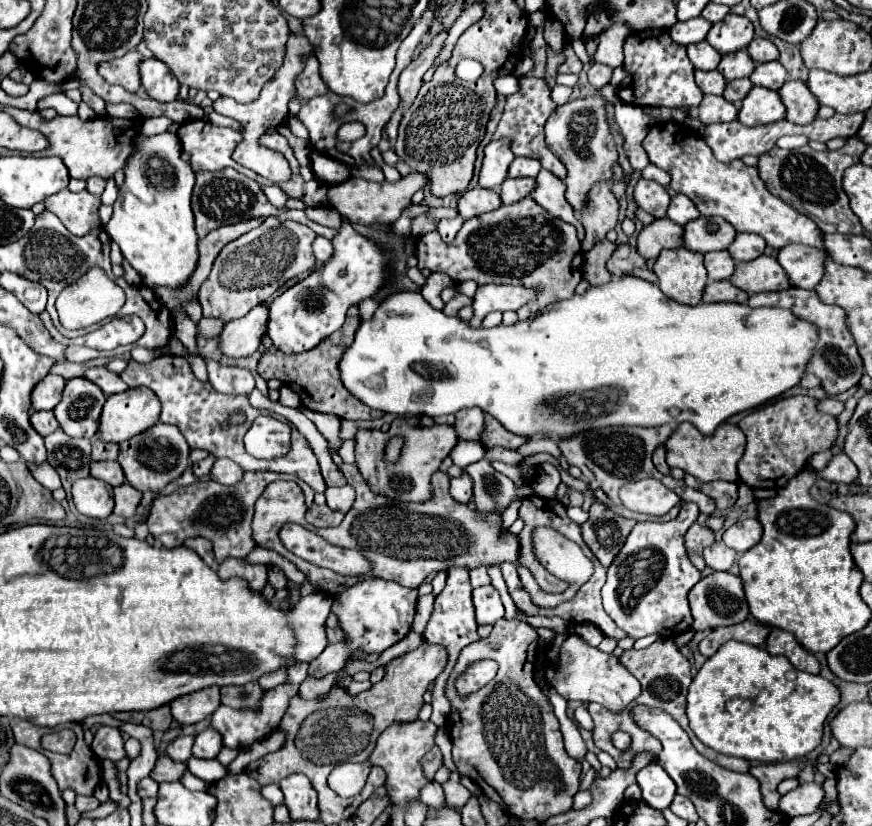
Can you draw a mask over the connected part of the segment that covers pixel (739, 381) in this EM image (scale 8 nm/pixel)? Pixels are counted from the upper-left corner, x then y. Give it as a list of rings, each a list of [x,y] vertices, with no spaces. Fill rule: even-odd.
[[[624,276],[624,278],[612,278],[604,286],[590,286],[584,294],[574,294],[572,298],[564,302],[554,302],[548,308],[540,310],[540,314],[534,314],[532,318],[524,322],[516,322],[512,326],[494,326],[494,328],[472,328],[468,322],[464,322],[458,316],[446,316],[442,310],[432,308],[422,294],[418,292],[398,292],[388,296],[380,308],[374,312],[372,320],[366,320],[360,324],[356,338],[352,346],[344,352],[340,360],[340,378],[344,388],[352,396],[356,396],[366,406],[394,414],[394,416],[446,416],[456,414],[462,408],[480,408],[482,412],[494,416],[508,432],[518,434],[526,440],[534,440],[538,436],[564,440],[572,438],[576,434],[588,432],[588,430],[600,430],[608,426],[642,426],[642,428],[658,428],[668,422],[690,422],[694,424],[702,434],[712,434],[722,422],[726,422],[730,416],[756,408],[764,404],[770,398],[780,396],[788,388],[796,386],[804,374],[804,368],[812,356],[812,350],[816,348],[816,326],[810,322],[804,322],[802,318],[796,318],[790,314],[790,310],[782,308],[750,308],[746,304],[734,304],[734,302],[716,302],[716,304],[704,304],[698,306],[686,306],[678,304],[676,300],[668,298],[656,284],[644,282],[636,276]]]

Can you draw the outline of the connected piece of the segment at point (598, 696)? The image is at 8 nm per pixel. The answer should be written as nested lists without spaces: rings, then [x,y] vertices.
[[[556,634],[546,648],[546,682],[566,700],[598,702],[610,712],[622,712],[640,696],[640,682],[618,662],[614,654],[606,654],[586,644],[578,634]]]

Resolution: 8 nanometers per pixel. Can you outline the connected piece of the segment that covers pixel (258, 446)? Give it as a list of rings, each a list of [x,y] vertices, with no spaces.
[[[264,414],[252,422],[252,428],[244,436],[244,444],[256,458],[278,458],[290,448],[290,432],[292,428],[288,422]]]

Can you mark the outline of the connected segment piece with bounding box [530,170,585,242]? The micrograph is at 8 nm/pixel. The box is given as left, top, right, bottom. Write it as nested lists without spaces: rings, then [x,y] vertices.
[[[540,170],[540,174],[536,176],[536,188],[532,190],[530,196],[542,208],[546,208],[552,216],[556,216],[556,218],[560,218],[564,222],[570,222],[576,228],[578,239],[582,242],[585,235],[584,228],[576,212],[572,210],[572,206],[564,198],[564,192],[566,192],[566,186],[564,186],[564,182],[560,178],[556,178],[548,170]]]

